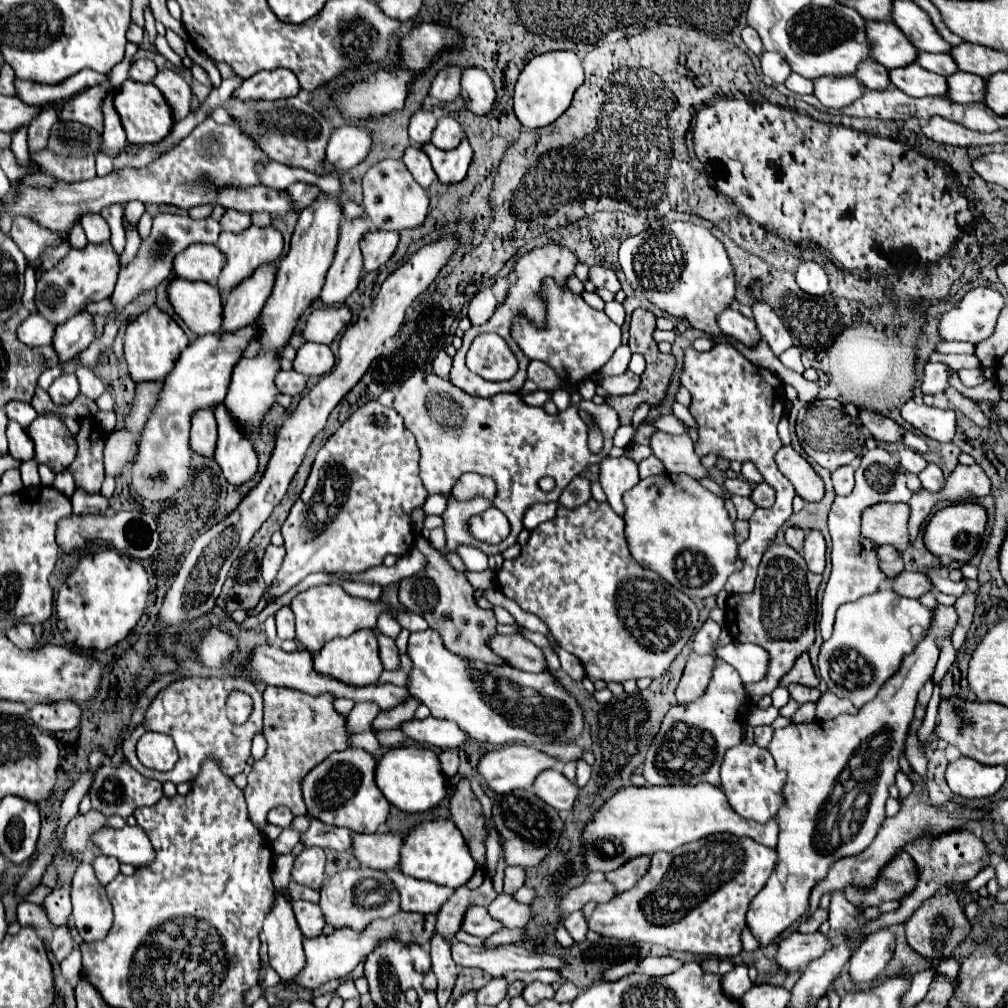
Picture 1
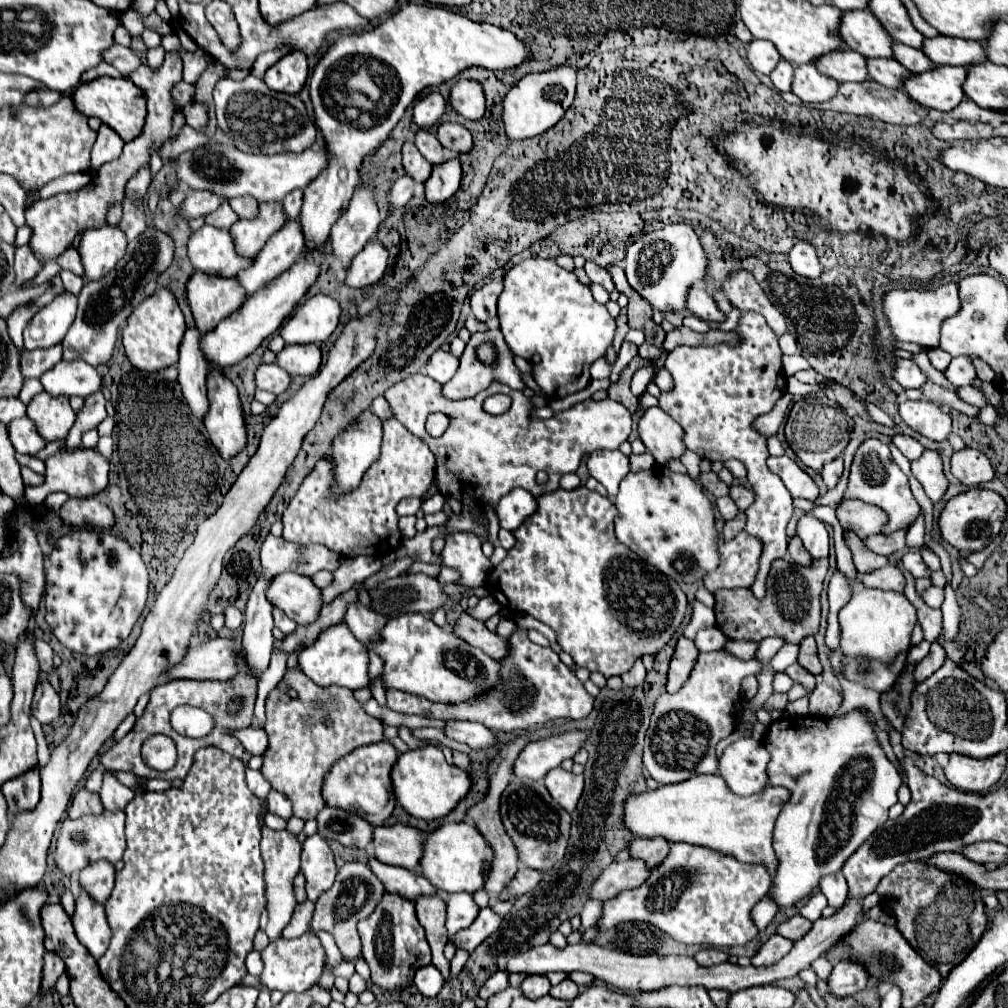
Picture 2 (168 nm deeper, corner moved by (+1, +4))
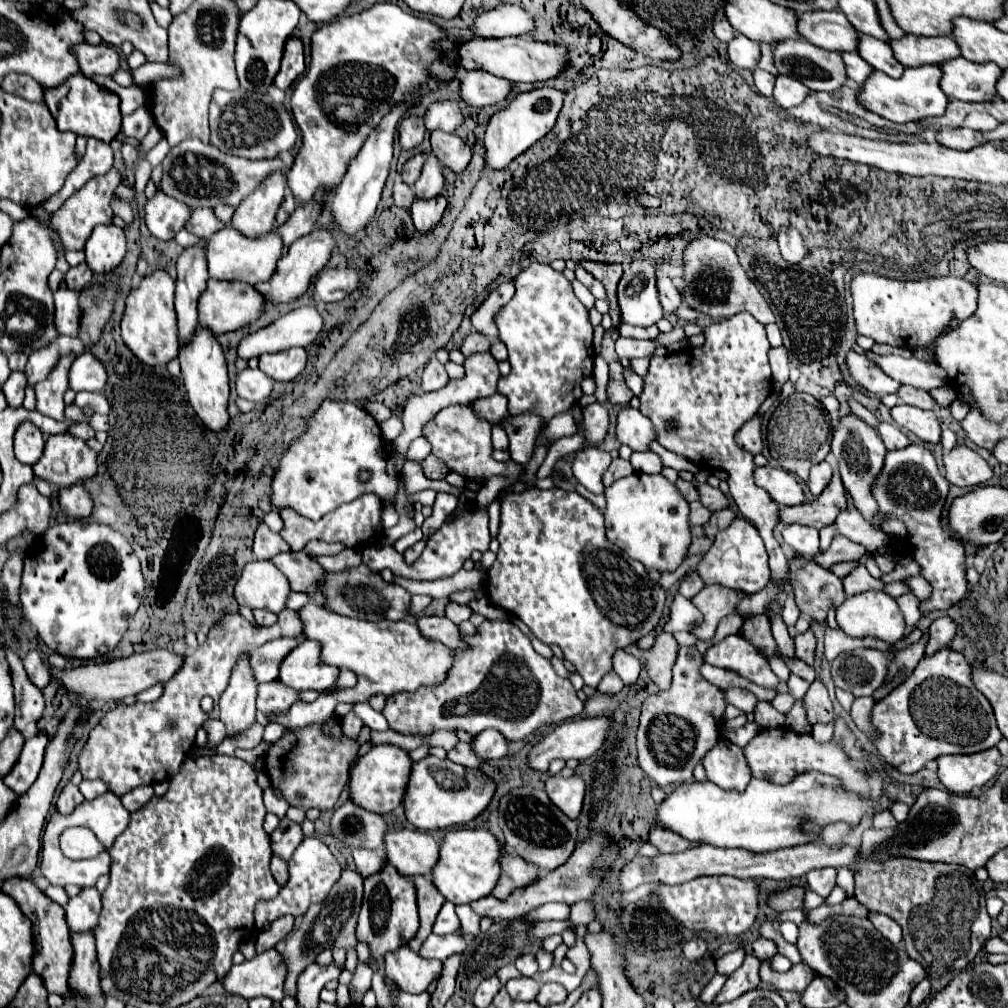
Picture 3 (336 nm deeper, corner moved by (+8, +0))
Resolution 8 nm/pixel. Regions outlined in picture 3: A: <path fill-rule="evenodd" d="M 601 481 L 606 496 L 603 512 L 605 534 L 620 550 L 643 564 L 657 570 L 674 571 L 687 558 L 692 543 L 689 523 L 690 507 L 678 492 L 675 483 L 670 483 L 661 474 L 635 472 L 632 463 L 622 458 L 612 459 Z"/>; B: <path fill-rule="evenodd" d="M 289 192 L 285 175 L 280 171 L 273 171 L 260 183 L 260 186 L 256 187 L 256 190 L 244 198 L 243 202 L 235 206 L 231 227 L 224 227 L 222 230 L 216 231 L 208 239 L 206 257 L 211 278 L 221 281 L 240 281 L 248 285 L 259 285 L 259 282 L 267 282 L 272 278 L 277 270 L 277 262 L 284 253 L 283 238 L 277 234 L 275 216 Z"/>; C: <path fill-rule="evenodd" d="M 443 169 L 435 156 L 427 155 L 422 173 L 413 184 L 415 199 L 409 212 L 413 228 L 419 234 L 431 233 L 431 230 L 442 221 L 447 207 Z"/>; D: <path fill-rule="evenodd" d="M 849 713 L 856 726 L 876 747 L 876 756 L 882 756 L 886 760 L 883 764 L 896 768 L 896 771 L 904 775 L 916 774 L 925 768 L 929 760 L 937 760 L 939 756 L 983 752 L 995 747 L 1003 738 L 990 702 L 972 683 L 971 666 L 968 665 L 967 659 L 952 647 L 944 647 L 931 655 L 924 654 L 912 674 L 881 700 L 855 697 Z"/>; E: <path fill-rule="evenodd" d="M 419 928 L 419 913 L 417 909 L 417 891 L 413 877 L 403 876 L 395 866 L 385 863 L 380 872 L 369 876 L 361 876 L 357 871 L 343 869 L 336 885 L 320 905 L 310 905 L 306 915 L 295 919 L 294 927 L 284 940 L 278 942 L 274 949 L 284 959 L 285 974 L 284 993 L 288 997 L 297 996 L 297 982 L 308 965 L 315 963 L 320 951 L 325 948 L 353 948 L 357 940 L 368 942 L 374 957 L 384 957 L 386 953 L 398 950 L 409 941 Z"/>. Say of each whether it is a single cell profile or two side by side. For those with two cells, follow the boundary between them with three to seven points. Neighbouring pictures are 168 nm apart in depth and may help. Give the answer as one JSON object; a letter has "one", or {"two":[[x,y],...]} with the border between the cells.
{"A":{"two":[[635,472],[619,477],[605,488]]},"B":{"two":[[275,226],[265,233],[253,237],[241,233],[235,227],[231,227]]},"C":{"two":[[443,194],[441,193],[429,200],[415,198]]},"D":{"two":[[875,701],[868,715],[869,726],[873,731],[867,735]]},"E":{"two":[[363,877],[362,899],[355,928],[357,939]]}}

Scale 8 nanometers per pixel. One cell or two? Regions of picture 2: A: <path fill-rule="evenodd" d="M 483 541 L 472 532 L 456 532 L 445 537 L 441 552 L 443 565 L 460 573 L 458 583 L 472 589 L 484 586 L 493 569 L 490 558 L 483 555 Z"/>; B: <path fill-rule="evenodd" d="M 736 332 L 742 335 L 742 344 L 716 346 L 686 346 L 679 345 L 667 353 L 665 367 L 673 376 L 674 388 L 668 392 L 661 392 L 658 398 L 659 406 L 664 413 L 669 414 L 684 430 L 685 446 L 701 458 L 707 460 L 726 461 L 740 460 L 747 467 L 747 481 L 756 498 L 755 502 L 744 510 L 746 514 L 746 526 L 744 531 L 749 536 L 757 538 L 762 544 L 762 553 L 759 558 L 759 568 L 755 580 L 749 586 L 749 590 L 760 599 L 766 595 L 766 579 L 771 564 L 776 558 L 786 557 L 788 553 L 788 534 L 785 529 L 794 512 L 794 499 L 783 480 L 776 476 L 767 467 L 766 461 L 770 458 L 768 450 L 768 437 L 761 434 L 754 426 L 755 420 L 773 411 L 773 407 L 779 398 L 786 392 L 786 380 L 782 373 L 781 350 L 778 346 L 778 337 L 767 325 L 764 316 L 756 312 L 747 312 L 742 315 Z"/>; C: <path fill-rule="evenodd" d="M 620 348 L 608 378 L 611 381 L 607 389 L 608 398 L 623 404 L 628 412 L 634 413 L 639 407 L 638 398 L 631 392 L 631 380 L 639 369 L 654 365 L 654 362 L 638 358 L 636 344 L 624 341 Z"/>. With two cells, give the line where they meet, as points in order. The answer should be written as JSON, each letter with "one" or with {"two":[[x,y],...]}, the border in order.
{"A":"one","B":"one","C":{"two":[[637,358],[634,358],[626,366],[618,379],[611,383]]}}

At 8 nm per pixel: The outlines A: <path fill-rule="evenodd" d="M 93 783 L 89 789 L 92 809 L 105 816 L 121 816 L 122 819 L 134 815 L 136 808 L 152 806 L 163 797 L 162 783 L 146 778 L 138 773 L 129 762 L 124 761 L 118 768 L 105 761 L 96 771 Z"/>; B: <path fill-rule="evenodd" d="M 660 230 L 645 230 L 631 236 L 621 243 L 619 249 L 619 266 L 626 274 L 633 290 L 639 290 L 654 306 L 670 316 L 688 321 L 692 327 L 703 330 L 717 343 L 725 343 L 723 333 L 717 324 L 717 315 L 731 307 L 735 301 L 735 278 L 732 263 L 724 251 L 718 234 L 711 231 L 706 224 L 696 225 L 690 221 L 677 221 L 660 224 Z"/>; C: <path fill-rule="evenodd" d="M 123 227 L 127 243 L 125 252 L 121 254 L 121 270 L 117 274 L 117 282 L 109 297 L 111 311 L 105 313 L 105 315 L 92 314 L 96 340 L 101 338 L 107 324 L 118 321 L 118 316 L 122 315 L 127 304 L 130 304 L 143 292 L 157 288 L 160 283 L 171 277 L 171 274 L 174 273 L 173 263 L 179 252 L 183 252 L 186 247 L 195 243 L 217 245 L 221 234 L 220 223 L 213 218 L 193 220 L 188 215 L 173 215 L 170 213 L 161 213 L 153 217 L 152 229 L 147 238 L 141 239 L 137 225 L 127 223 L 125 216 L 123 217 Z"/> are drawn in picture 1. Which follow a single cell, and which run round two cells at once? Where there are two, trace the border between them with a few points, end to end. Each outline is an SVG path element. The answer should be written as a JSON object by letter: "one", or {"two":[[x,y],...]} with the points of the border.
{"A":"one","B":"one","C":{"two":[[141,239],[133,257],[127,263],[121,265]]}}

